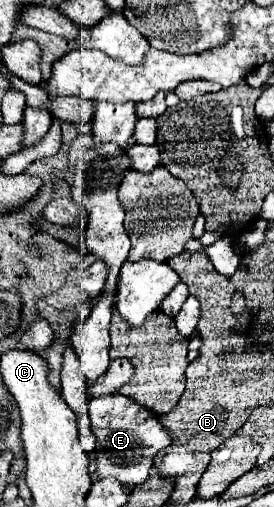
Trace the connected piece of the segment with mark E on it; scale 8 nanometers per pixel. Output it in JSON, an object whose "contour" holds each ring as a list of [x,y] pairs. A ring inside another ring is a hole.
{"contour":[[[122,394],[92,398],[90,422],[92,422],[92,432],[96,436],[96,454],[98,454],[96,476],[116,478],[124,486],[142,484],[148,478],[152,458],[170,444],[170,436],[158,422],[158,416]]]}

